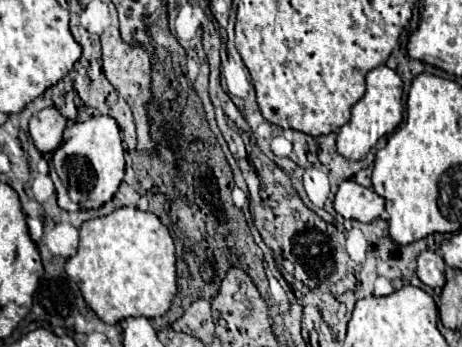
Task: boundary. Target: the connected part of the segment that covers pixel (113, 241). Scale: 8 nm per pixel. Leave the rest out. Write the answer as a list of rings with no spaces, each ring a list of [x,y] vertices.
[[[118,208],[104,218],[86,220],[80,226],[80,246],[76,254],[66,262],[66,274],[78,280],[86,304],[106,324],[116,324],[128,316],[156,318],[170,308],[172,298],[176,294],[174,242],[168,228],[152,212],[142,212],[136,208]]]

